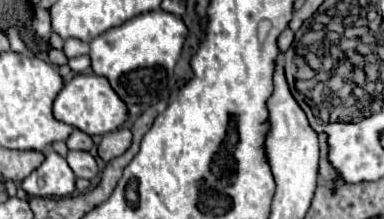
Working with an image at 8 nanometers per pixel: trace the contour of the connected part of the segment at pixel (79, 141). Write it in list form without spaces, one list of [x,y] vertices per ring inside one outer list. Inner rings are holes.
[[[73,130],[71,136],[67,138],[67,148],[69,150],[91,150],[93,140],[91,140],[91,136],[83,134],[81,130]]]

